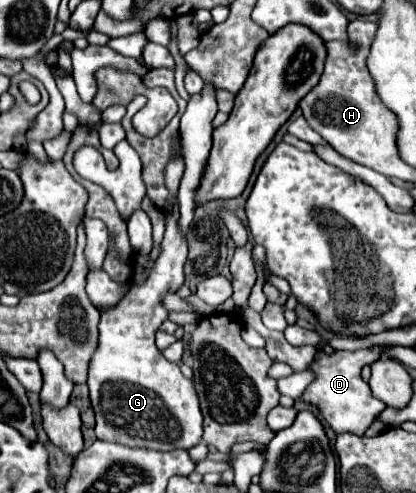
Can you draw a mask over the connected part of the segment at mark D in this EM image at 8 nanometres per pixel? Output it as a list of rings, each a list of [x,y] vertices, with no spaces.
[[[379,345],[379,347],[359,349],[359,351],[335,351],[333,355],[327,355],[323,351],[317,353],[311,365],[311,369],[317,373],[317,379],[307,387],[307,391],[303,393],[303,399],[321,411],[321,415],[333,427],[335,433],[363,435],[367,427],[373,423],[375,419],[373,415],[385,409],[385,403],[381,399],[375,399],[367,383],[361,379],[361,369],[377,361],[387,347],[389,345]]]

